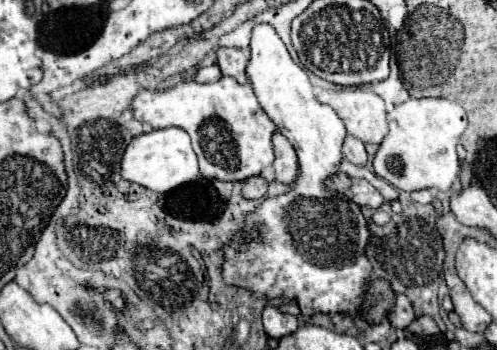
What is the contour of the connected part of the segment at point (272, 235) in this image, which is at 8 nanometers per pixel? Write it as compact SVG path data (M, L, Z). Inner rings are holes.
M259 24L253 30L247 76L265 114L275 122L277 130L293 144L299 160L299 174L289 192L285 192L283 196L265 198L253 212L247 214L245 224L239 230L239 236L243 238L241 242L229 240L223 246L223 282L227 286L245 288L257 298L287 298L299 306L305 318L311 318L317 312L359 316L373 270L365 254L371 238L369 222L355 202L347 200L343 194L327 190L325 186L325 180L337 174L339 164L345 160L341 152L341 146L347 136L345 124L333 108L321 104L315 98L307 72L291 60L285 44L267 24ZM253 228L259 230L259 236L255 238L251 236Z

